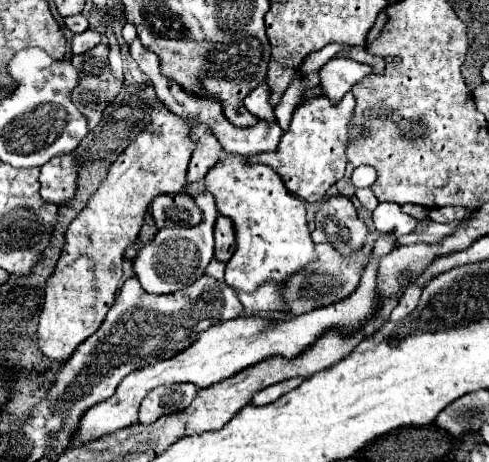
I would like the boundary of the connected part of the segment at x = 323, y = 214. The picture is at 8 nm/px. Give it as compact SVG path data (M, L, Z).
M339 195L329 197L315 217L315 231L311 233L315 243L329 243L339 249L341 255L347 249L363 249L369 235L369 227L359 219L353 203Z

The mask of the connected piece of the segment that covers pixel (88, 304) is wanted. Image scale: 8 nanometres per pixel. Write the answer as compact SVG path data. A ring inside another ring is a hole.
M161 99L153 103L151 109L151 121L147 127L131 141L131 145L111 163L105 179L99 183L97 191L91 193L87 205L81 209L81 213L75 217L75 221L69 225L65 233L65 247L61 253L61 259L57 263L55 273L49 277L45 285L45 305L43 313L39 317L39 349L47 359L69 359L71 353L77 349L79 343L83 343L89 335L95 333L95 329L103 323L109 305L115 301L115 293L119 289L121 281L121 261L123 251L127 245L131 245L141 229L143 215L155 195L161 193L179 193L185 185L185 171L189 157L193 153L193 139L189 137L191 129L197 127L197 121L183 119L175 115Z

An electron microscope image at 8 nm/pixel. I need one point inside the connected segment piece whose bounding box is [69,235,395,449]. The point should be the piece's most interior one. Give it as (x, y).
(217, 353)

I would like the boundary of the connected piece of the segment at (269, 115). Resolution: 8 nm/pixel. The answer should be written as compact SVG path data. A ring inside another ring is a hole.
M267 79L261 81L255 91L252 91L243 101L245 107L259 119L273 121L273 105L269 103L271 97L271 85L267 85Z

